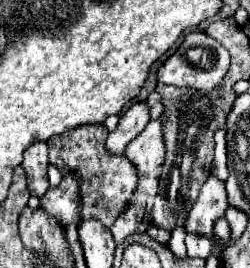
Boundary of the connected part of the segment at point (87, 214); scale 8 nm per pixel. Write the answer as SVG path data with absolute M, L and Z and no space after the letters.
M82 124L74 130L66 130L58 136L48 138L50 148L50 164L56 166L60 172L74 172L80 182L80 196L82 196L82 210L80 220L96 218L106 228L114 224L114 220L124 210L124 202L136 190L136 172L132 164L124 156L112 156L104 150L104 138L108 130L102 124Z

